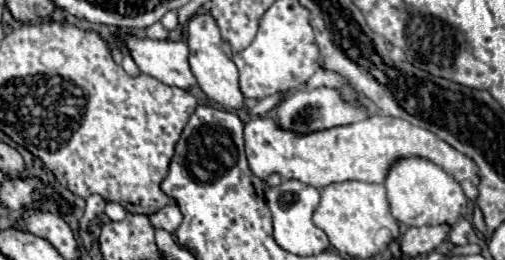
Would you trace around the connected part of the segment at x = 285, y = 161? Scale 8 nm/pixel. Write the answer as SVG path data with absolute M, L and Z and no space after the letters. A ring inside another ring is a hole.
M371 114L367 120L327 128L323 132L311 132L299 136L297 132L287 132L279 128L273 118L255 118L245 124L245 154L251 172L265 180L271 174L279 174L283 180L299 180L311 184L313 188L325 188L333 182L383 182L389 168L407 156L419 156L435 162L445 172L449 172L463 188L465 196L477 198L477 166L465 154L451 148L447 142L437 138L425 128L411 126L407 120Z

